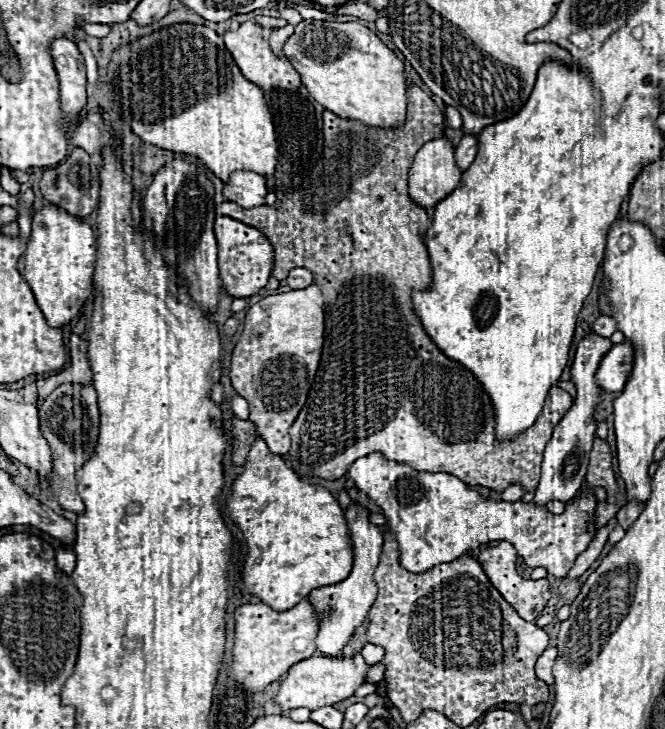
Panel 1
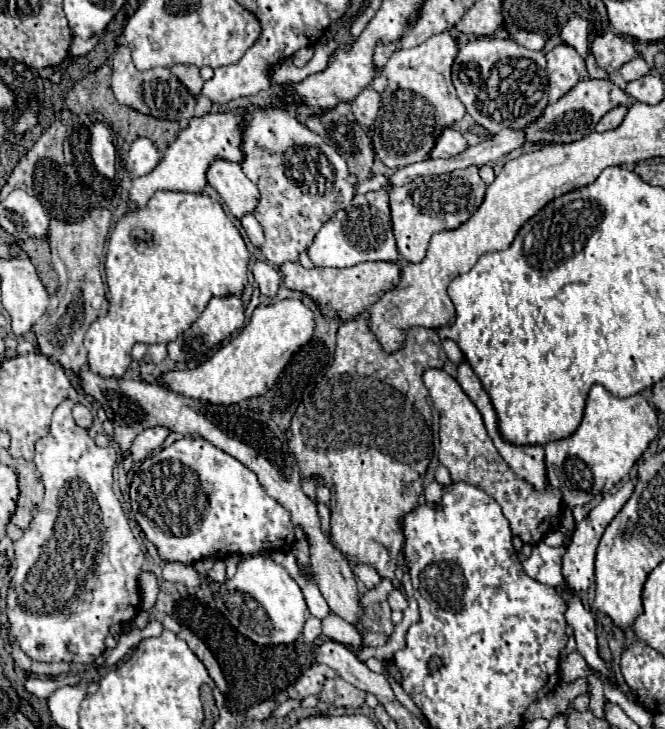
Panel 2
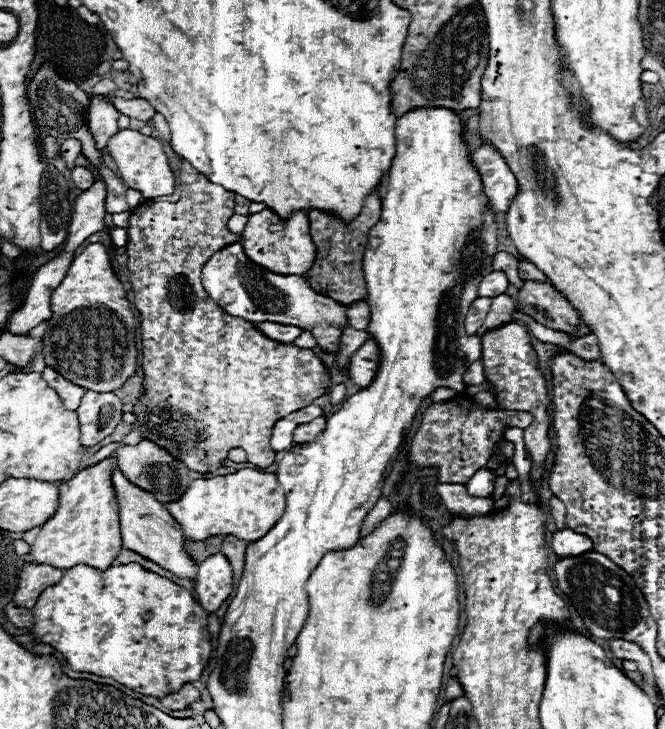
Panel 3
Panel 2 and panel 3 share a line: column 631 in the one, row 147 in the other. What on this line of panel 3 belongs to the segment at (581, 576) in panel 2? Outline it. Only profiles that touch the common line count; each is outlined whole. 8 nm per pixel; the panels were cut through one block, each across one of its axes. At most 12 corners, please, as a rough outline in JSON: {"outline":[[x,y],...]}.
{"outline":[[482,144],[472,162],[482,176],[494,212],[506,212],[518,182],[492,144]]}

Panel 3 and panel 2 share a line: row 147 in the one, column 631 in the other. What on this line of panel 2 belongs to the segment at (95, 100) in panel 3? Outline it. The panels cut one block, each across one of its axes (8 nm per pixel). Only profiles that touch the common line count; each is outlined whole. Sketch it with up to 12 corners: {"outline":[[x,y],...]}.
{"outline":[[580,80],[548,104],[528,142],[574,142],[636,100],[610,80]]}

